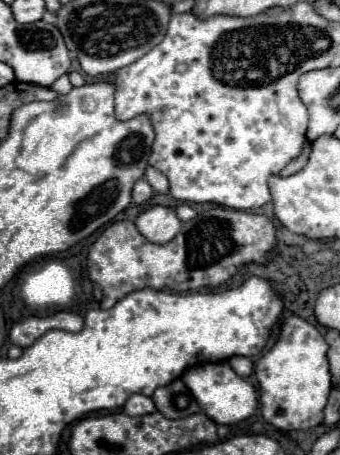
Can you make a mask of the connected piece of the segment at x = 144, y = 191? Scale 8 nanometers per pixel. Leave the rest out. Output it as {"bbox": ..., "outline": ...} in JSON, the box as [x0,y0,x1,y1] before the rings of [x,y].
{"bbox":[132,179,152,203],"outline":[[[144,179],[136,181],[136,185],[134,185],[134,189],[132,189],[132,199],[134,199],[134,203],[144,203],[144,201],[150,199],[150,195],[152,195],[152,187],[150,187]]]}

